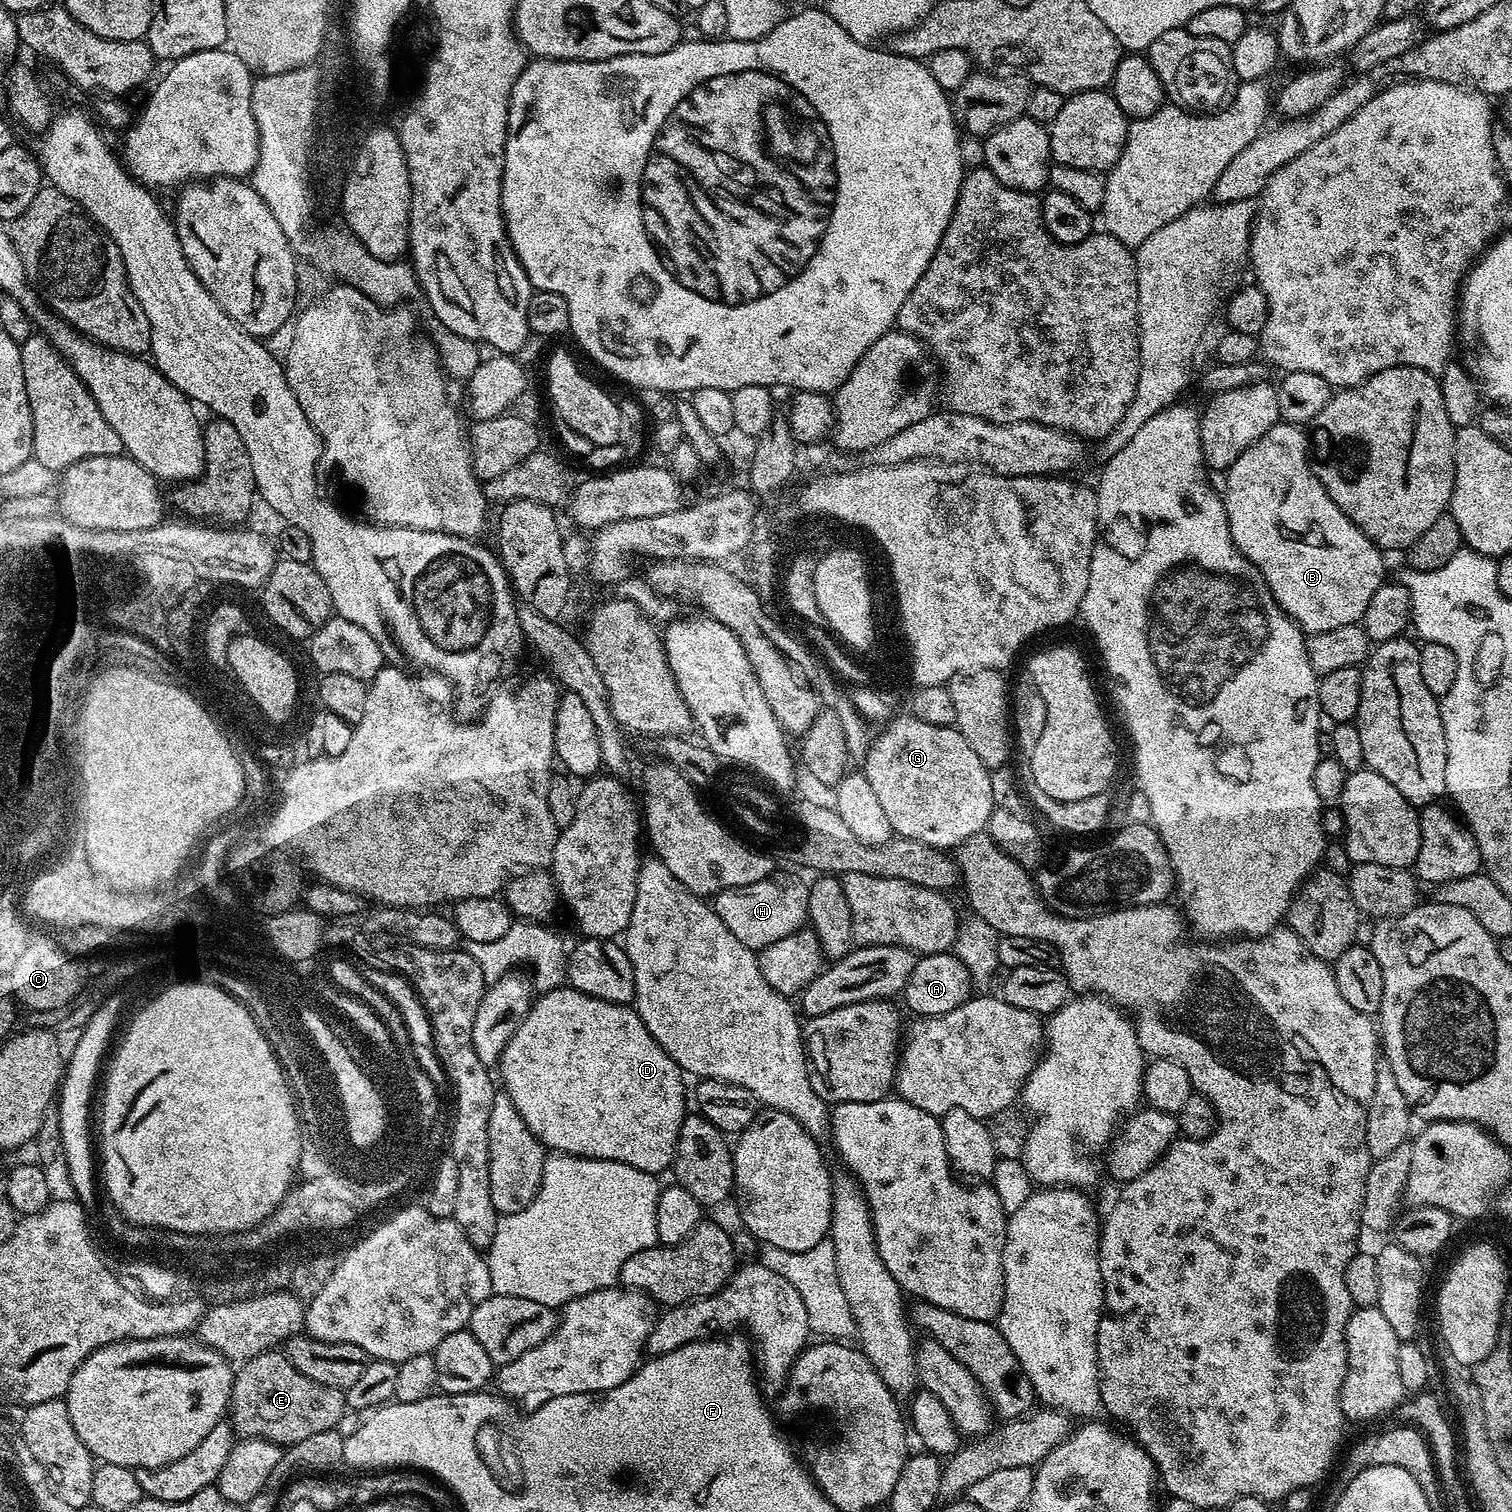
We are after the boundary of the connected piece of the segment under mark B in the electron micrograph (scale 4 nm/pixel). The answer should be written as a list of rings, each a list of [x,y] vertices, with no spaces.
[[[1278,422],[1270,430],[1266,430],[1266,434],[1262,438],[1258,438],[1258,442],[1254,442],[1254,446],[1250,446],[1238,456],[1236,461],[1227,468],[1226,476],[1228,476],[1228,481],[1225,482],[1224,488],[1222,487],[1222,499],[1228,525],[1230,526],[1230,538],[1237,550],[1264,576],[1264,581],[1268,583],[1268,588],[1272,591],[1272,597],[1279,602],[1280,609],[1289,618],[1295,620],[1296,625],[1308,634],[1338,630],[1338,626],[1363,621],[1366,606],[1370,606],[1370,598],[1374,598],[1374,594],[1386,580],[1384,560],[1380,557],[1383,555],[1375,542],[1358,526],[1354,526],[1350,522],[1350,518],[1346,518],[1346,514],[1342,514],[1342,510],[1338,510],[1338,506],[1330,498],[1330,494],[1326,494],[1322,482],[1316,476],[1313,461],[1310,459],[1309,433],[1301,425]]]

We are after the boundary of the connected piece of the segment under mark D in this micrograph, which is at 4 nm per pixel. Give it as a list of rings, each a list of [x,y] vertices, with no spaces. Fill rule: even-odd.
[[[561,986],[545,991],[533,999],[532,1006],[524,1015],[524,1021],[518,1026],[514,1038],[510,1038],[506,1050],[500,1056],[498,1071],[500,1071],[501,1078],[504,1079],[503,1091],[508,1093],[518,1114],[522,1114],[526,1126],[530,1126],[530,1130],[540,1139],[545,1149],[565,1156],[578,1156],[581,1160],[617,1160],[626,1166],[634,1166],[634,1170],[653,1174],[661,1174],[660,1172],[666,1171],[667,1168],[669,1171],[675,1165],[676,1143],[686,1115],[686,1109],[684,1109],[684,1079],[686,1076],[674,1062],[674,1058],[670,1058],[670,1054],[666,1054],[666,1050],[662,1050],[662,1046],[654,1038],[654,1034],[650,1034],[650,1030],[646,1030],[635,1007],[626,1004],[611,1004],[602,998],[582,994],[577,988],[571,986]]]

